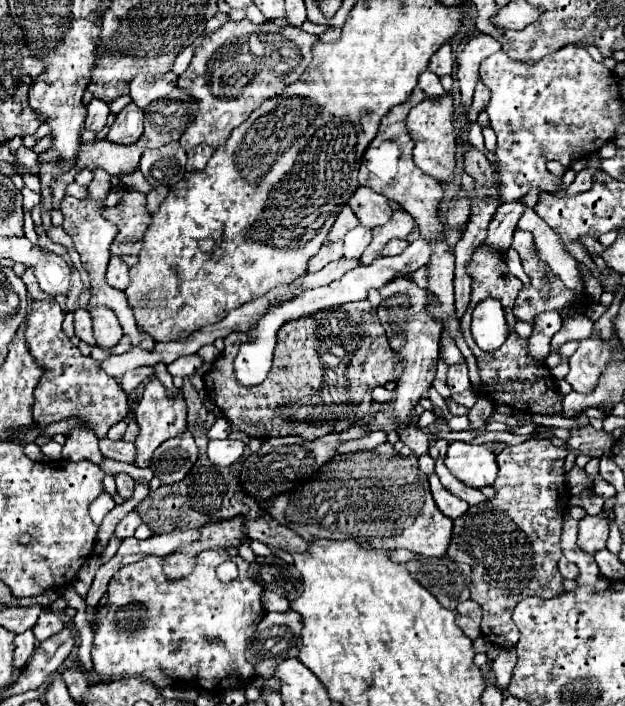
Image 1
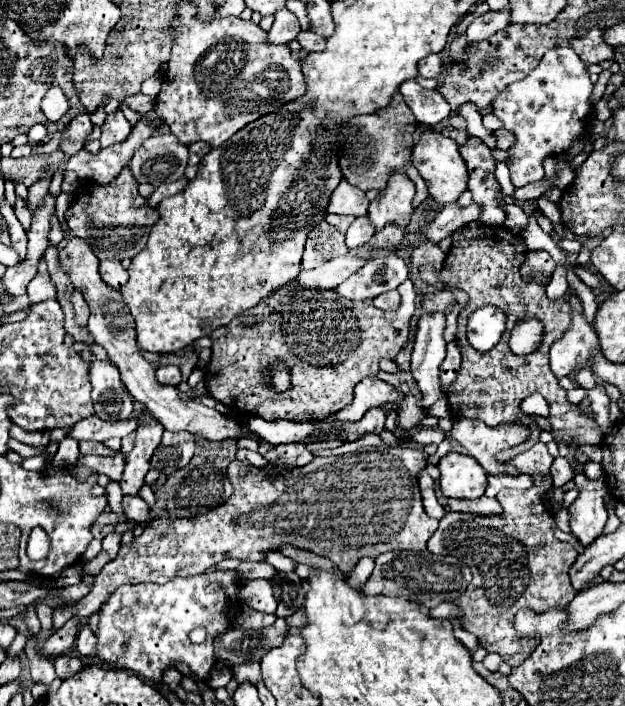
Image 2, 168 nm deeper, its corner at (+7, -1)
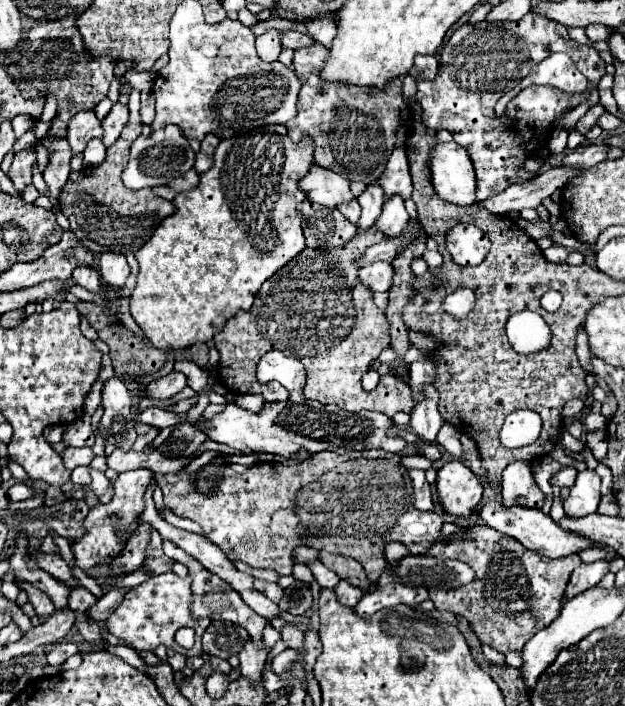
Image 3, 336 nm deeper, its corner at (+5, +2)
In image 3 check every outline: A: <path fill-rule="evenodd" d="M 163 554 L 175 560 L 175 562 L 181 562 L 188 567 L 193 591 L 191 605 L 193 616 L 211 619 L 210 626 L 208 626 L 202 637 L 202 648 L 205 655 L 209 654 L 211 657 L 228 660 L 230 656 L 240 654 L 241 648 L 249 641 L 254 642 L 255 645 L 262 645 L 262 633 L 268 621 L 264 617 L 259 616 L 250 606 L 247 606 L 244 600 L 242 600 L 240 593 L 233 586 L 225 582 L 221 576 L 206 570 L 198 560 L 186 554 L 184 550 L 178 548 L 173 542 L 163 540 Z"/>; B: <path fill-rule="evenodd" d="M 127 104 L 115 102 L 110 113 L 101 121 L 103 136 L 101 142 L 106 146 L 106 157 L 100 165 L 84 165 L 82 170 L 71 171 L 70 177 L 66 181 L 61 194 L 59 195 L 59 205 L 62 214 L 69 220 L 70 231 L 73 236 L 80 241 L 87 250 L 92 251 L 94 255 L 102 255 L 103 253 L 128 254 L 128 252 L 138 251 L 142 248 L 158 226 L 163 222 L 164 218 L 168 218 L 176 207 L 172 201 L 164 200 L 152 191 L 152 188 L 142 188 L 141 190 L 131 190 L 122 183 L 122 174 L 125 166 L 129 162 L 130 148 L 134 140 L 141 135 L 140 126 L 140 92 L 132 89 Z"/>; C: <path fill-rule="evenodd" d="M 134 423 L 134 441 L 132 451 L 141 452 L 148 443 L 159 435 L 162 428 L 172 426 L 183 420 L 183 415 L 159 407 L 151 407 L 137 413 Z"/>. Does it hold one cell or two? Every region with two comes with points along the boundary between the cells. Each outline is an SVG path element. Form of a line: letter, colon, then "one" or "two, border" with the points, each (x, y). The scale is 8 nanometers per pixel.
A: two, border (211, 620), (223, 619), (238, 623), (246, 630), (251, 640)
B: two, border (127, 104), (128, 119), (121, 129), (119, 136), (107, 149)
C: two, border (136, 423), (145, 423), (160, 429)

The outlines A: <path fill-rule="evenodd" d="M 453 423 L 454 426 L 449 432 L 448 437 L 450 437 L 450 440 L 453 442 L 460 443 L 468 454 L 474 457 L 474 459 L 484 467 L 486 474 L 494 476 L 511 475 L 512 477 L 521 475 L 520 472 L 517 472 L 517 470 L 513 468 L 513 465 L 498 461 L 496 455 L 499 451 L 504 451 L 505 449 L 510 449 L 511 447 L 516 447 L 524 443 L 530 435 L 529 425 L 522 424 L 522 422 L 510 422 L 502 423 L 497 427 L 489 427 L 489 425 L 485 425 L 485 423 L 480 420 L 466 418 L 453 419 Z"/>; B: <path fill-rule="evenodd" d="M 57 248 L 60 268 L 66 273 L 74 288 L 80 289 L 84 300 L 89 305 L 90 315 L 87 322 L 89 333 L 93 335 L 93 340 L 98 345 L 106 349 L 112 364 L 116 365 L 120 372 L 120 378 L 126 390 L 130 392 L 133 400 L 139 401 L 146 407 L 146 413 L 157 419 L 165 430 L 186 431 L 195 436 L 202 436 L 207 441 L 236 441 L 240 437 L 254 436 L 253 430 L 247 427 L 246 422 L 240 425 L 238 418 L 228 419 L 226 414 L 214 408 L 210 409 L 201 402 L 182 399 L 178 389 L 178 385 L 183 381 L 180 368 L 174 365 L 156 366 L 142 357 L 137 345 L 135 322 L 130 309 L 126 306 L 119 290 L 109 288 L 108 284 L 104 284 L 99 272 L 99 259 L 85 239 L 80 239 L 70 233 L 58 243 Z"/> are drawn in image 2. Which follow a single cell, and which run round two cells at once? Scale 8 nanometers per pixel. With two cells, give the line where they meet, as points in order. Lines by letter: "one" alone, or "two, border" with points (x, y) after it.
A: one
B: two, border (156, 366), (155, 378), (161, 384), (177, 387)

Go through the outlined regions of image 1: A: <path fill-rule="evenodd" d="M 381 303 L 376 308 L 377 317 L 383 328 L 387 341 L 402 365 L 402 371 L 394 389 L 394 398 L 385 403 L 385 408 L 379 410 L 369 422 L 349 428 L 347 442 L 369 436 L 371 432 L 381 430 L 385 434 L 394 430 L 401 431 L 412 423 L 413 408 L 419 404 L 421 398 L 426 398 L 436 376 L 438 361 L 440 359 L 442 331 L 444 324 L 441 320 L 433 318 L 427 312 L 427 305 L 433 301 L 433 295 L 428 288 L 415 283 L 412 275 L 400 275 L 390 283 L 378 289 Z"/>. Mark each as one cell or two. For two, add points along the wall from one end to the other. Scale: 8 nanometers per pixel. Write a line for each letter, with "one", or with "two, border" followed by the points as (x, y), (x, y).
A: one

